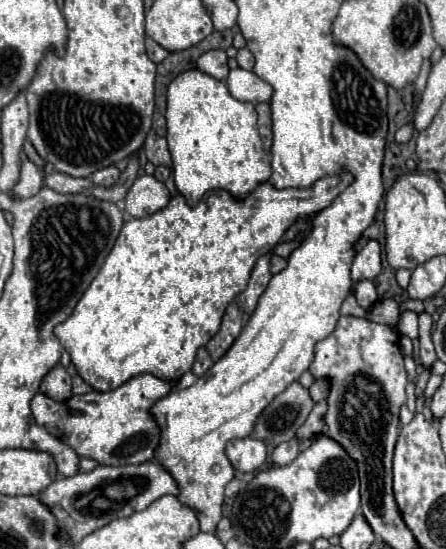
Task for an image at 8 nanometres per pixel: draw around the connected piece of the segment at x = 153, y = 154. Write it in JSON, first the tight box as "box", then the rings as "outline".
{"box":[145,130,171,166],"outline":[[[153,130],[149,132],[149,136],[145,140],[145,156],[155,166],[159,166],[159,164],[171,166],[171,156],[169,156],[169,150],[167,150],[167,140],[157,136]]]}

